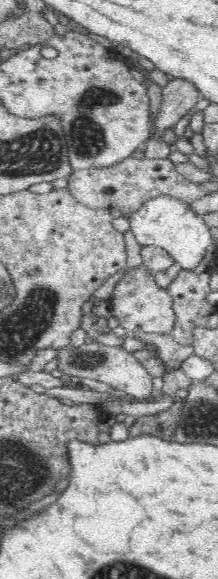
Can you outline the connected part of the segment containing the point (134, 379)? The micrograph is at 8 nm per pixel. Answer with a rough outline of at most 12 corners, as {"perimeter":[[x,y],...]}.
{"perimeter":[[87,338],[59,353],[63,375],[144,401],[152,377],[123,346]]}

